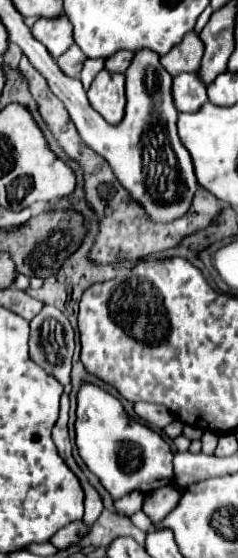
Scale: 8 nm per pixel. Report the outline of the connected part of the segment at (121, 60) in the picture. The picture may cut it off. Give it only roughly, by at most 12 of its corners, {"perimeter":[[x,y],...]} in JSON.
{"perimeter":[[121,50],[105,60],[109,72],[125,72],[135,52]]}

